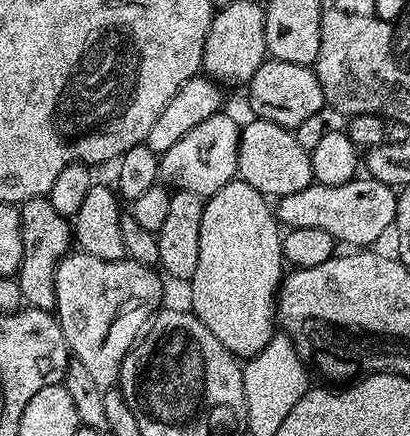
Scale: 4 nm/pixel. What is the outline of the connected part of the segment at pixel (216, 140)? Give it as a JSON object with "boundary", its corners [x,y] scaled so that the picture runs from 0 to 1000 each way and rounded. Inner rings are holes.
{"boundary":[[[544,252],[517,261],[517,271],[498,271],[488,289],[468,289],[429,335],[390,358],[390,404],[417,433],[468,436],[468,445],[510,454],[537,436],[559,413],[580,404],[580,307],[583,278],[571,278]]]}

